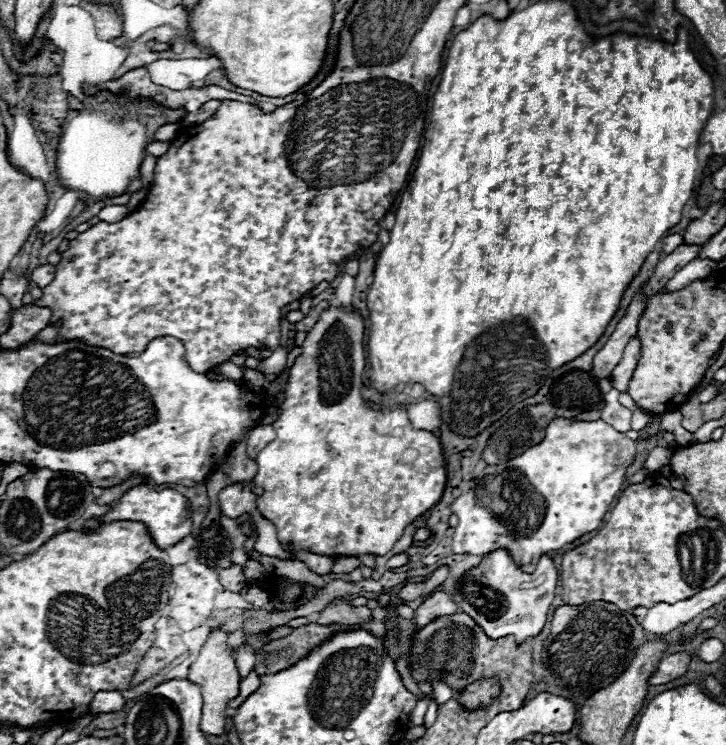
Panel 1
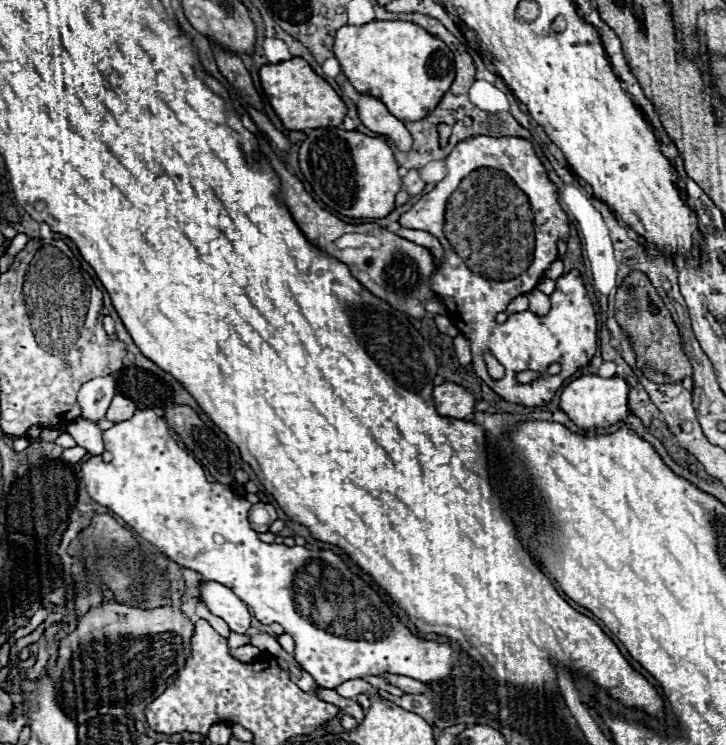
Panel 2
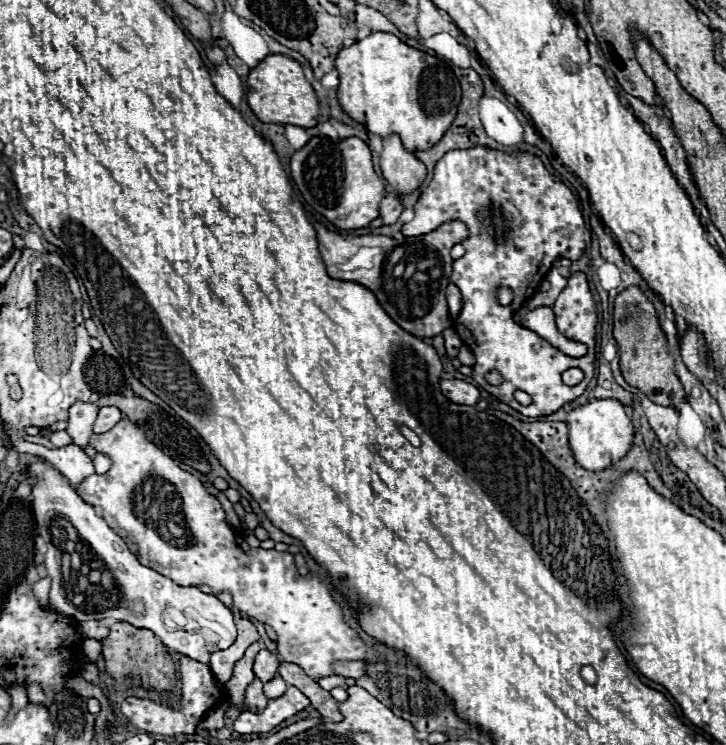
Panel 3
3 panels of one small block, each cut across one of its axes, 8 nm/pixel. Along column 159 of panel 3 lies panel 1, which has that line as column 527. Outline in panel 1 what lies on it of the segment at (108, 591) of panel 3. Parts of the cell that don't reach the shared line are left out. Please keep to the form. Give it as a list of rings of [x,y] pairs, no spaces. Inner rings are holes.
[[[498,548],[496,552],[484,556],[478,566],[466,570],[452,598],[458,604],[458,608],[464,614],[472,616],[472,620],[476,620],[476,624],[480,624],[480,628],[490,638],[502,638],[512,634],[520,644],[526,638],[540,634],[540,630],[548,622],[556,584],[558,570],[548,554],[544,554],[538,560],[538,566],[532,574],[526,574],[516,566],[506,548]]]

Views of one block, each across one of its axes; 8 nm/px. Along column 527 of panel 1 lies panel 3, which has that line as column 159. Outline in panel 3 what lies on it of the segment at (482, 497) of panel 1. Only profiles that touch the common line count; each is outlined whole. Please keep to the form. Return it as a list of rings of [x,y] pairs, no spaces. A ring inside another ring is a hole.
[[[120,420],[112,430],[104,432],[104,434],[92,434],[92,436],[90,436],[90,446],[94,446],[96,452],[102,452],[104,456],[108,456],[108,458],[112,460],[112,466],[110,466],[110,470],[108,470],[106,474],[92,474],[92,476],[88,476],[88,478],[78,486],[78,494],[80,494],[88,504],[94,506],[96,513],[102,517],[112,529],[124,537],[124,540],[128,542],[128,546],[136,552],[136,556],[140,558],[140,562],[142,562],[144,566],[150,566],[150,568],[158,570],[160,574],[172,578],[176,584],[182,584],[182,586],[200,586],[200,584],[208,584],[214,592],[228,590],[228,592],[234,596],[234,608],[236,608],[236,610],[246,612],[248,616],[254,616],[256,620],[260,620],[260,622],[264,622],[264,624],[268,624],[268,626],[274,628],[274,632],[278,634],[278,652],[280,652],[280,658],[282,658],[284,662],[298,664],[298,666],[300,666],[310,678],[314,678],[314,680],[318,680],[320,676],[332,676],[332,662],[336,662],[336,660],[378,660],[378,658],[380,658],[380,656],[376,654],[376,650],[372,650],[372,648],[368,650],[368,646],[360,640],[360,636],[344,622],[338,604],[336,604],[334,598],[330,596],[328,588],[326,588],[324,584],[320,584],[320,580],[318,580],[316,576],[298,576],[296,566],[294,566],[294,556],[288,554],[288,552],[276,552],[276,550],[264,550],[264,548],[250,548],[250,546],[244,542],[244,538],[240,538],[240,536],[230,528],[230,524],[226,522],[226,514],[224,514],[220,502],[218,502],[214,496],[210,496],[210,494],[206,492],[206,488],[202,486],[202,482],[200,482],[196,476],[192,476],[190,472],[180,470],[180,466],[178,466],[170,456],[166,456],[160,448],[156,448],[154,444],[150,444],[150,442],[146,440],[144,432],[142,432],[140,428],[136,428],[134,422],[130,422],[130,420]],[[170,484],[172,484],[174,492],[166,492],[166,490],[164,490],[164,486],[170,486]],[[144,488],[152,488],[152,490],[150,490],[150,492],[144,492]],[[130,530],[132,530],[132,532],[130,532]],[[134,530],[142,530],[142,532],[134,532]],[[146,530],[150,530],[150,532],[146,532]],[[236,538],[238,538],[238,540],[236,540]]]

